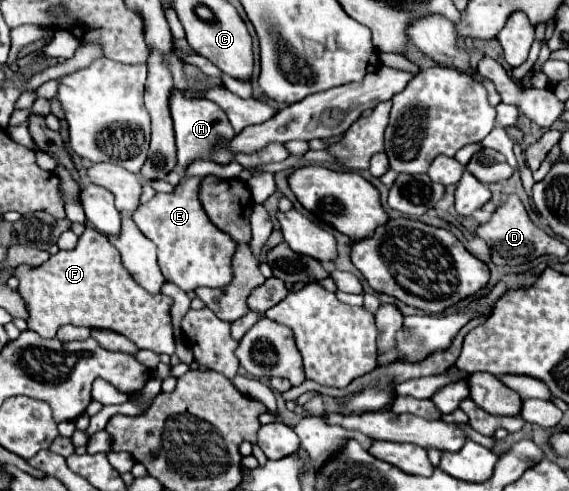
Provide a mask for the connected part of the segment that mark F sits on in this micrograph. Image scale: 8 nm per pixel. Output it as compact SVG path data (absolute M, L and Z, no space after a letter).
M87 226L75 250L61 250L39 268L19 266L19 294L27 302L29 328L41 338L55 338L55 332L65 326L103 328L127 336L137 348L147 348L155 354L173 354L175 338L171 326L171 298L165 294L151 296L123 268L119 250L95 228Z

